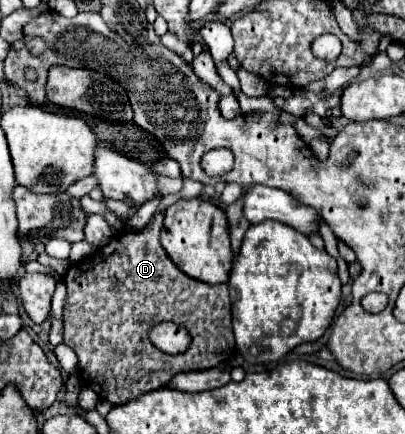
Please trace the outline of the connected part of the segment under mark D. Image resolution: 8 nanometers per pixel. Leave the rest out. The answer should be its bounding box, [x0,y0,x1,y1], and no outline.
[63,212,235,404]

